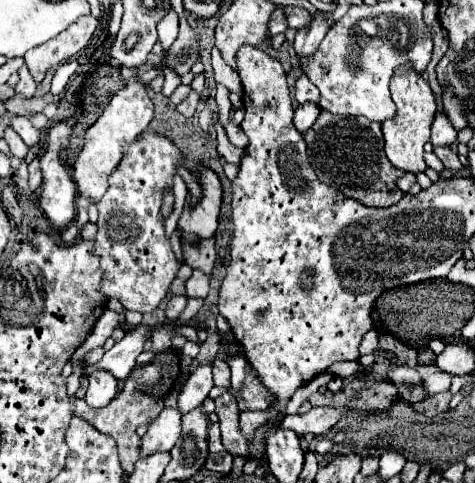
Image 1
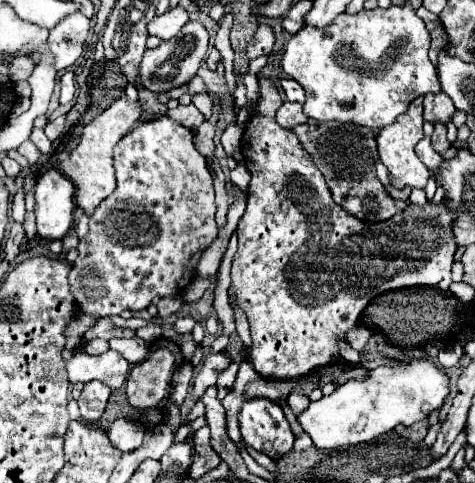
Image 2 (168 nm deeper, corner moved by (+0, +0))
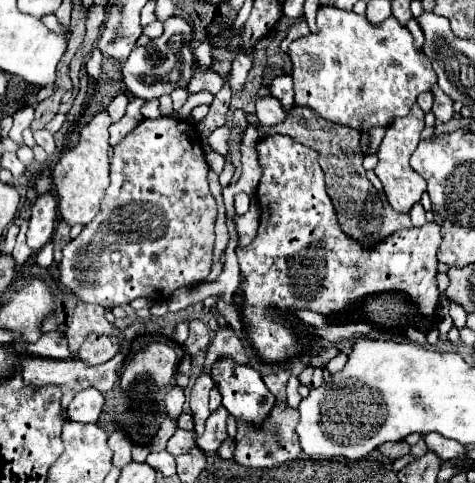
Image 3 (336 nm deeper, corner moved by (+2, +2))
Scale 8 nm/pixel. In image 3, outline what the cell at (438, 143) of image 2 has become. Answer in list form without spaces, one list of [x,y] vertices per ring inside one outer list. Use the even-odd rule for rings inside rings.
[[[434,86],[432,94],[434,94],[434,106],[432,106],[434,116],[442,122],[448,122],[454,116],[454,108],[452,108],[454,102],[446,94],[442,94],[442,90],[438,90],[438,86]]]

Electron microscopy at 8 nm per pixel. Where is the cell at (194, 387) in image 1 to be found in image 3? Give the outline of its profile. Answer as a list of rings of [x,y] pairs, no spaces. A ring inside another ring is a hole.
[[[224,326],[224,328],[218,328],[214,338],[210,340],[210,348],[208,348],[208,356],[206,356],[206,364],[204,368],[210,370],[212,364],[218,360],[218,358],[224,358],[224,356],[232,356],[236,364],[248,364],[248,354],[246,354],[246,348],[244,344],[240,342],[240,338],[234,334],[232,328]]]

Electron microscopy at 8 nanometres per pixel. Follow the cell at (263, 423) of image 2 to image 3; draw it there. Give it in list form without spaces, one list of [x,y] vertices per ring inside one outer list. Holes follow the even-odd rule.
[[[220,358],[214,366],[212,366],[212,372],[210,372],[218,392],[222,394],[222,404],[224,408],[244,420],[244,422],[250,422],[250,424],[260,424],[272,410],[274,406],[274,396],[272,392],[266,388],[266,384],[262,382],[262,376],[256,368],[252,366],[238,366],[236,362],[230,362],[230,358]]]

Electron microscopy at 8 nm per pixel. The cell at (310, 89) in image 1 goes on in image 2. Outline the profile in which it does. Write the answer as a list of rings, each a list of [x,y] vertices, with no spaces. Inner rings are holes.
[[[284,78],[282,82],[282,90],[284,90],[284,94],[286,94],[286,98],[290,100],[290,102],[300,102],[300,104],[304,104],[304,88],[300,88],[300,84],[296,82],[296,80],[292,80],[292,78]]]

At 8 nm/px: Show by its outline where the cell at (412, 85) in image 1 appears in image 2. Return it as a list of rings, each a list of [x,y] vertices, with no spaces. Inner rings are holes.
[[[422,98],[412,100],[412,104],[408,106],[408,110],[396,120],[396,124],[382,128],[378,134],[378,154],[382,164],[388,168],[392,180],[394,180],[394,188],[424,188],[428,178],[430,178],[430,170],[422,164],[422,160],[416,156],[414,148],[420,142],[422,134]]]

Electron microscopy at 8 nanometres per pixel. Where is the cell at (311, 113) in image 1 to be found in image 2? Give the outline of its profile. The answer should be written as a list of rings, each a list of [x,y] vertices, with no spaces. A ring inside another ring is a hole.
[[[284,102],[276,112],[276,122],[284,128],[296,128],[304,124],[304,120],[308,120],[308,116],[304,116],[302,106],[296,102]]]

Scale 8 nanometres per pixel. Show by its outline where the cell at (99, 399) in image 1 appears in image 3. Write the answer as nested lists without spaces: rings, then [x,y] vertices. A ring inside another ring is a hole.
[[[86,388],[74,396],[70,406],[66,408],[68,420],[82,422],[82,424],[96,424],[102,412],[104,396],[96,388]]]

